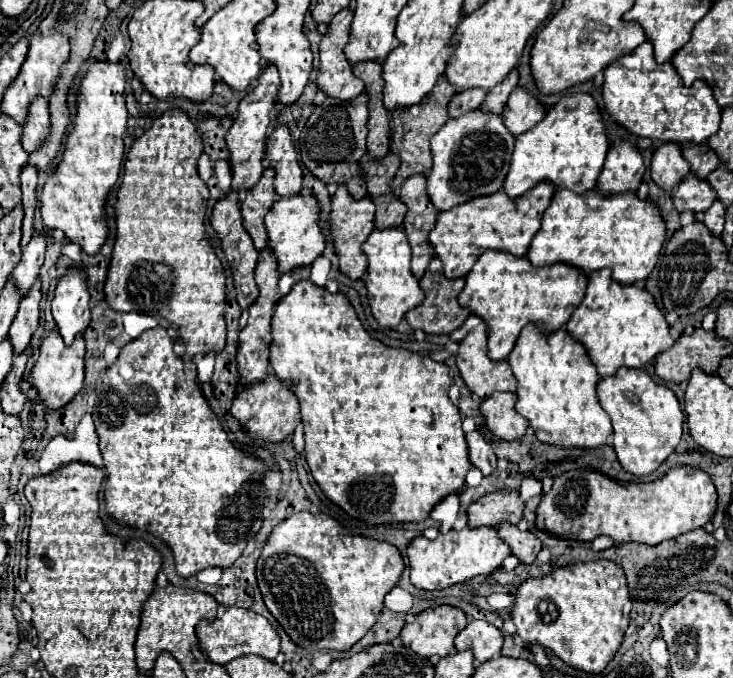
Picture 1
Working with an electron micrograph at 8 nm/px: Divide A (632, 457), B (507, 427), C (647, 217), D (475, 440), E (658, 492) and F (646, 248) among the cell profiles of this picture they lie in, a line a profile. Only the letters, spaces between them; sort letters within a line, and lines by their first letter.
A
B
C F
D
E

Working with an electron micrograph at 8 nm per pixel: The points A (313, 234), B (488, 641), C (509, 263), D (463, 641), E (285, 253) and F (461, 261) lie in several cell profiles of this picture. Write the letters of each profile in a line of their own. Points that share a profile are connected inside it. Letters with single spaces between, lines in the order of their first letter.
A E
B D
C
F

